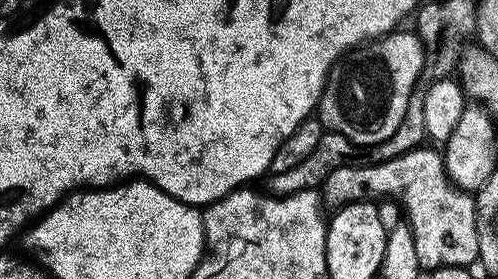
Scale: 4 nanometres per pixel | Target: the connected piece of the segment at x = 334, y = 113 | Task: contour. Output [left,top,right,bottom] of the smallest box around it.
[316,28,428,148]

